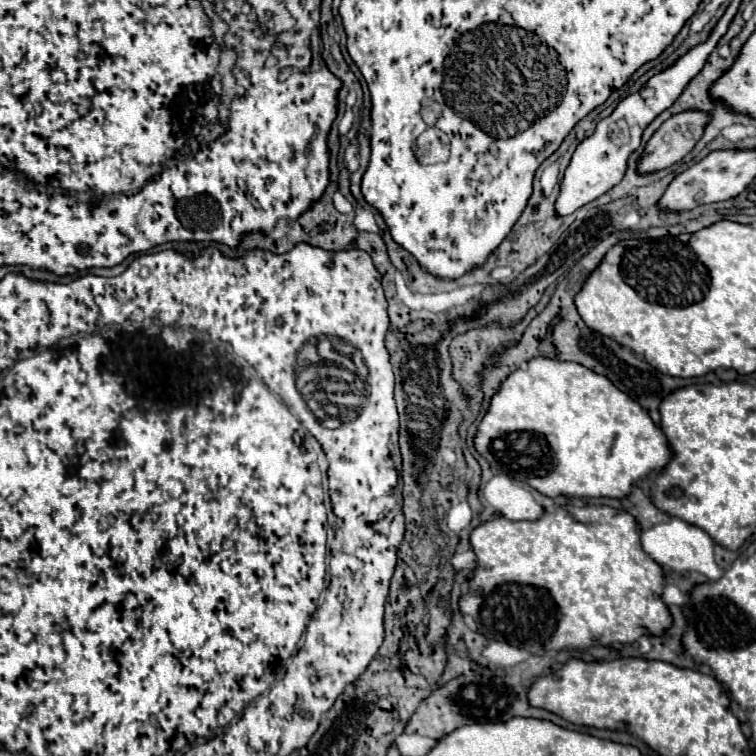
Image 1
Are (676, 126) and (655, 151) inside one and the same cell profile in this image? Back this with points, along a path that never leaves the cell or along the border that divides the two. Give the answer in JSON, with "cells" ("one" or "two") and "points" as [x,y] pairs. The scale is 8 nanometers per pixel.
{"cells":"one","points":[[658,137]]}

